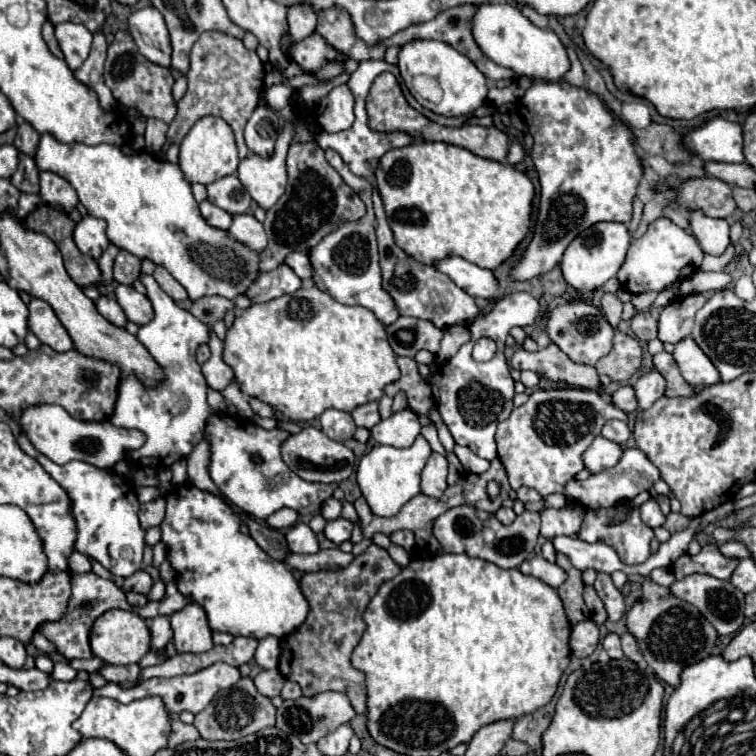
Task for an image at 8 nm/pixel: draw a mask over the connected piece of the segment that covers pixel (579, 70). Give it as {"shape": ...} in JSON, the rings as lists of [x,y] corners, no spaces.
{"shape":[[[567,48],[567,52],[569,52],[569,58],[571,58],[571,70],[565,74],[563,80],[569,82],[569,84],[573,84],[573,86],[583,86],[583,82],[585,82],[583,66],[581,66],[581,62],[579,62],[579,58],[577,58],[577,54],[575,54],[573,48]]]}

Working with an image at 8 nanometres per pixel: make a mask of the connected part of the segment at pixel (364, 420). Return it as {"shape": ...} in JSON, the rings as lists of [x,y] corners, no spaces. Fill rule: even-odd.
{"shape":[[[367,402],[363,406],[357,406],[353,412],[351,412],[353,420],[357,426],[365,426],[365,428],[373,428],[381,416],[379,416],[379,404],[377,402]]]}

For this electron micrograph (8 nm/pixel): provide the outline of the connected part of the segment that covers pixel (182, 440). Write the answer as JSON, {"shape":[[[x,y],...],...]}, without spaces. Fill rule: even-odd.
{"shape":[[[141,274],[139,280],[147,288],[155,318],[139,328],[137,338],[163,366],[165,380],[157,388],[143,388],[143,384],[139,384],[135,376],[125,378],[119,386],[119,396],[109,422],[115,426],[141,430],[147,440],[139,450],[131,450],[131,460],[135,464],[141,464],[143,468],[163,470],[169,468],[173,462],[189,456],[195,444],[199,444],[199,440],[203,438],[205,422],[211,414],[211,408],[207,404],[207,388],[203,388],[203,374],[195,360],[195,352],[201,344],[209,342],[211,328],[189,310],[177,306],[175,300],[171,300],[159,288],[153,276]]]}

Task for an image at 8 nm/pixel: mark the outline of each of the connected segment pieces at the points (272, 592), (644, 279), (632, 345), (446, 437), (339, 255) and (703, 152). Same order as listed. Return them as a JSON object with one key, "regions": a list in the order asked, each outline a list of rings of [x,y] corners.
{"regions":[[[[193,484],[173,486],[171,492],[165,496],[167,500],[167,514],[161,528],[163,542],[167,544],[167,558],[171,566],[177,572],[177,586],[179,592],[189,596],[193,602],[201,604],[207,612],[207,620],[211,630],[219,632],[231,632],[233,636],[251,636],[251,638],[265,638],[265,636],[277,636],[283,638],[295,628],[307,620],[309,604],[293,578],[291,570],[279,562],[267,556],[255,540],[251,540],[249,534],[241,534],[239,516],[223,502],[223,498],[203,492],[195,488]]],[[[657,218],[655,222],[649,224],[647,232],[633,240],[627,252],[627,258],[617,274],[621,288],[625,288],[631,294],[639,294],[639,292],[649,292],[649,290],[663,290],[669,284],[673,284],[679,278],[687,278],[691,276],[703,262],[703,248],[699,246],[699,242],[695,240],[693,234],[689,234],[687,230],[679,228],[677,224],[673,224],[667,218]]],[[[615,332],[613,350],[603,356],[595,368],[599,374],[607,374],[613,382],[625,382],[641,366],[641,346],[635,338]]],[[[437,424],[437,430],[439,430],[439,440],[443,444],[443,448],[447,450],[447,454],[453,454],[453,448],[455,448],[455,440],[451,436],[451,432],[447,430],[447,426],[443,424]]],[[[325,150],[327,162],[341,174],[347,186],[351,186],[359,198],[367,206],[367,214],[363,220],[351,222],[351,224],[341,224],[331,236],[325,236],[315,248],[311,248],[311,264],[315,268],[315,284],[331,294],[337,302],[341,304],[351,304],[351,306],[363,306],[369,308],[385,326],[393,324],[401,314],[399,308],[395,306],[391,294],[383,288],[381,284],[381,266],[379,266],[379,252],[377,252],[377,240],[375,240],[375,214],[373,214],[373,204],[371,204],[371,192],[373,184],[367,178],[359,178],[351,174],[351,170],[343,164],[341,156],[335,150]]],[[[713,118],[685,136],[685,144],[705,162],[743,162],[743,130],[737,122]]]]}

